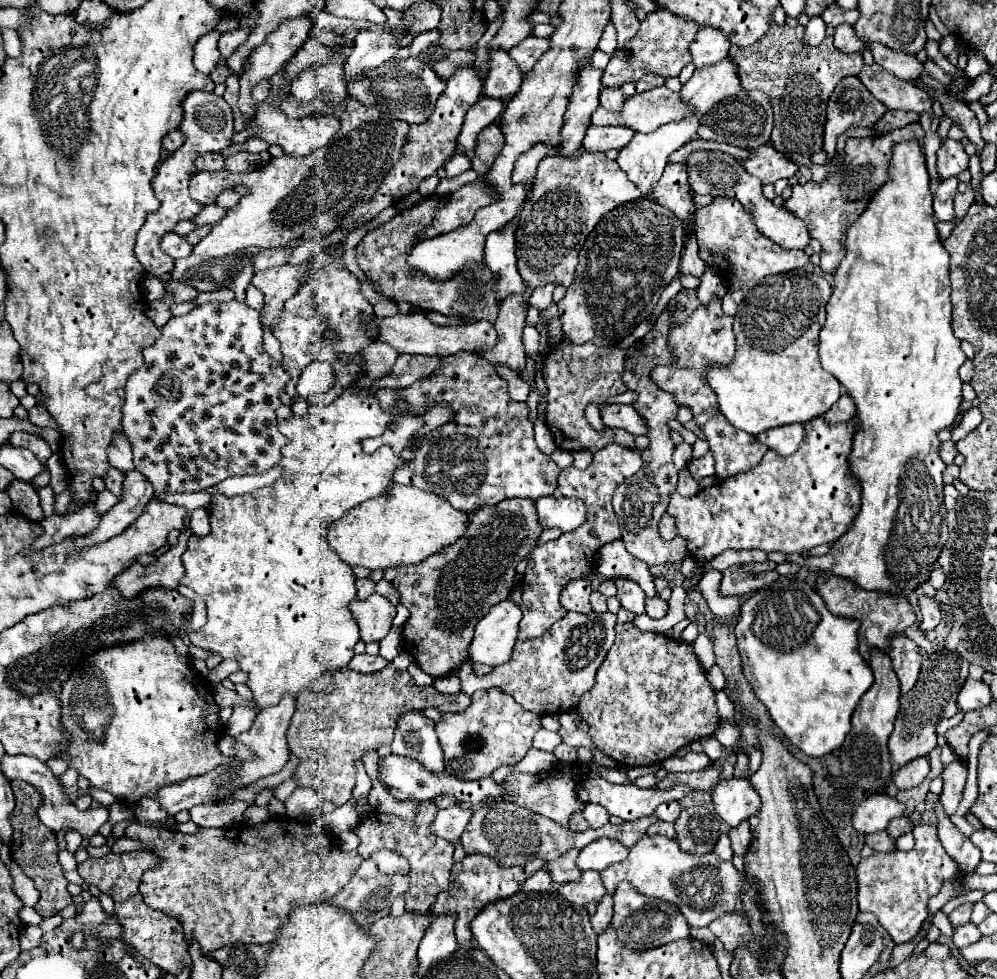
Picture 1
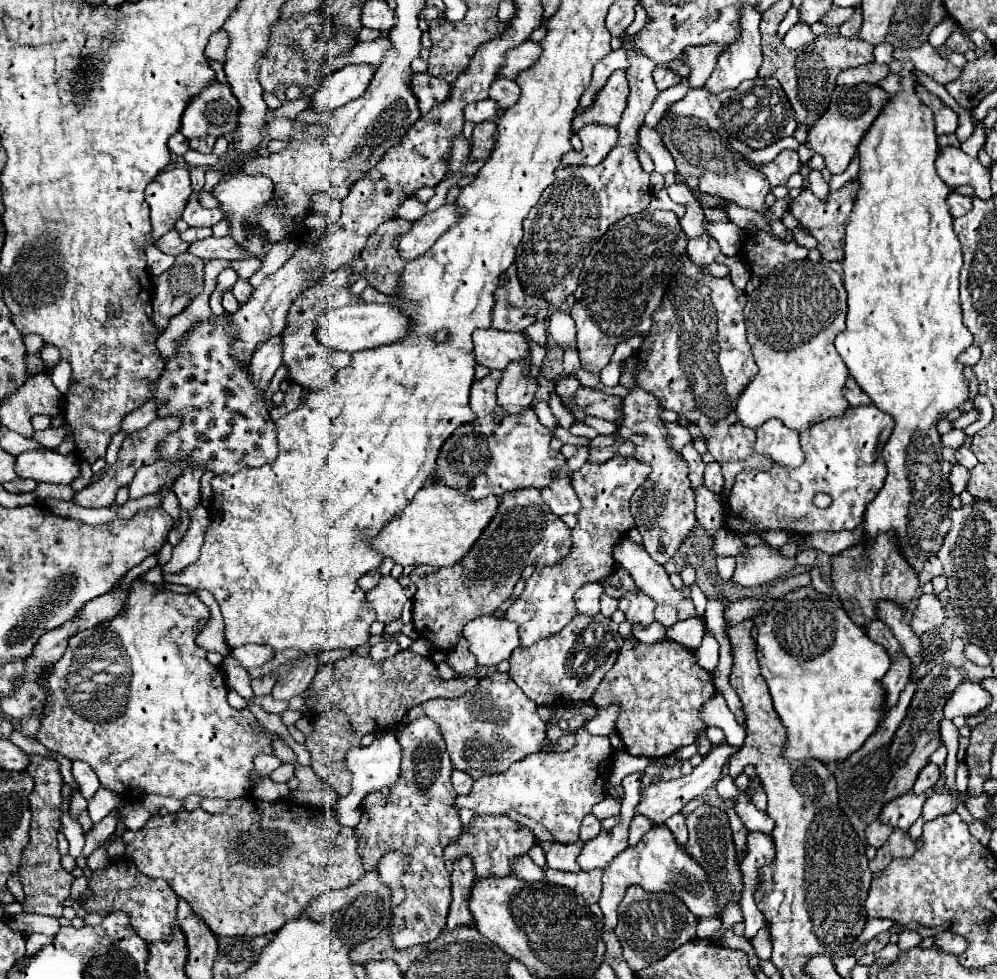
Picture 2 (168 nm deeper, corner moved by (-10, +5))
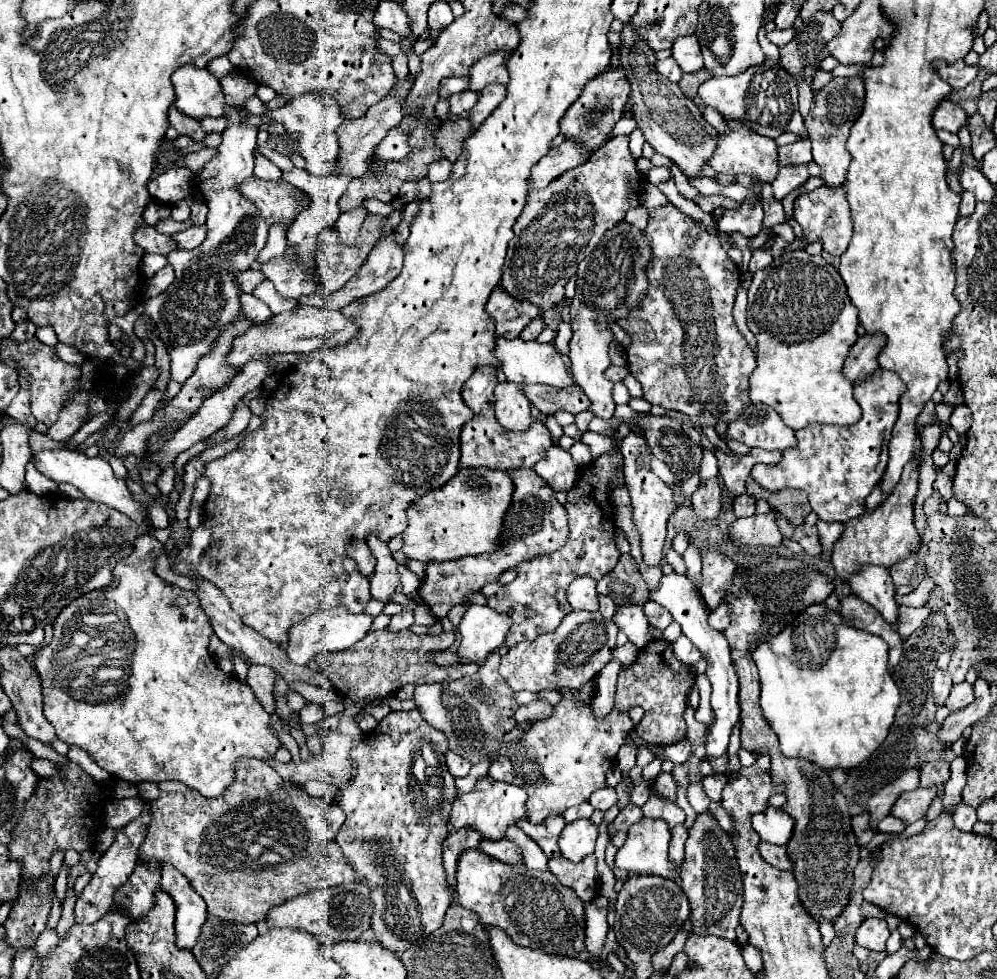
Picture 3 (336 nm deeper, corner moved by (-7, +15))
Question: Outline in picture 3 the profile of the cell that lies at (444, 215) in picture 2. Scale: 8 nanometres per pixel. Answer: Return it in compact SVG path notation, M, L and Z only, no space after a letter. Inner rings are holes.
M391 233L373 247L365 265L359 269L359 273L355 273L355 277L351 277L347 281L347 285L343 285L339 291L327 291L327 289L323 289L323 285L319 285L319 293L313 293L311 297L301 297L299 303L311 305L311 307L321 307L321 309L343 309L345 305L349 305L355 299L363 299L363 297L369 297L377 291L381 291L389 281L393 281L401 273L401 265L403 265L403 249L399 245L395 245L393 233Z

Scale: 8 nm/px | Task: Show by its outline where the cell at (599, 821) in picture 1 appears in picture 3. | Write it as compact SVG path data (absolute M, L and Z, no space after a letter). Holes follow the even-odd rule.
M603 787L589 797L589 803L593 805L593 809L599 809L605 813L607 809L611 809L617 803L617 793L613 787Z

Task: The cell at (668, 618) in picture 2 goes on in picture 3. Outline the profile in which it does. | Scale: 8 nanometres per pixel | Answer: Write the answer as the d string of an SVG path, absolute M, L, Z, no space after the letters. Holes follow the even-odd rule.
M649 601L643 605L643 611L649 619L649 625L655 629L653 637L655 639L663 639L663 631L669 627L669 623L673 621L671 613L667 613L667 609L663 609L661 605L655 605L655 601Z

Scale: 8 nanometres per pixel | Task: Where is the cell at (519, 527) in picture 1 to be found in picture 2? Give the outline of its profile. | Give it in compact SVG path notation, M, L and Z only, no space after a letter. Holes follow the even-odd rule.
M518 489L502 495L494 519L478 537L466 559L454 567L426 567L418 565L410 573L416 583L412 601L412 623L420 639L432 643L434 651L450 651L462 637L462 627L482 615L498 611L498 607L512 595L516 581L528 565L550 565L560 561L570 551L570 529L564 521L542 503L538 489Z

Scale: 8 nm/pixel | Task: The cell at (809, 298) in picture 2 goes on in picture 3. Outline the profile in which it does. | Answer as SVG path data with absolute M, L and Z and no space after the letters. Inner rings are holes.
M803 249L791 251L775 257L769 267L757 271L749 287L747 325L759 347L757 367L749 377L753 403L761 401L771 405L791 429L803 429L811 423L855 425L861 419L861 407L853 397L853 385L843 377L843 361L857 341L859 317L841 275L821 255L813 257Z

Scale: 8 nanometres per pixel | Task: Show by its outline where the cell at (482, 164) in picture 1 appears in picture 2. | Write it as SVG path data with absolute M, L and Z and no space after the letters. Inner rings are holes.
M486 121L486 123L478 123L474 127L474 135L472 135L472 151L470 151L470 161L478 161L478 163L486 163L486 159L490 157L490 153L496 147L496 127L498 121Z

